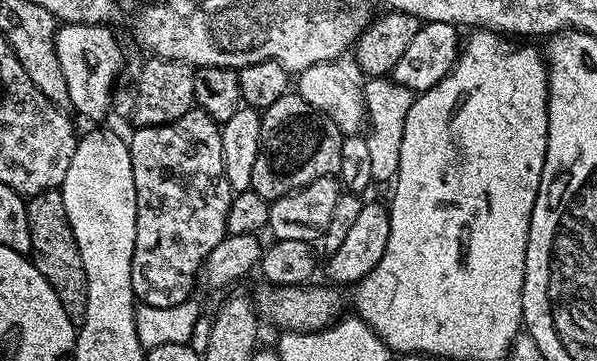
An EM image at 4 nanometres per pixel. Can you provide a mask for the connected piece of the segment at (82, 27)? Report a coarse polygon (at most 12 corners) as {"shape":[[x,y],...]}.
{"shape":[[61,23],[55,53],[68,106],[103,118],[121,47],[111,28]]}

